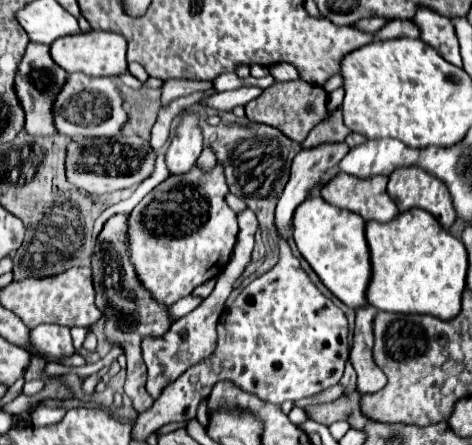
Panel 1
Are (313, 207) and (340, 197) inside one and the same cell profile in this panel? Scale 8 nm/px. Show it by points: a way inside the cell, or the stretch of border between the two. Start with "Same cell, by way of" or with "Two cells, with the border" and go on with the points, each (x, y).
Two cells, with the border (319, 192), (320, 196), (326, 202), (332, 204), (332, 206), (351, 210), (358, 214), (358, 216), (361, 216), (366, 222)

